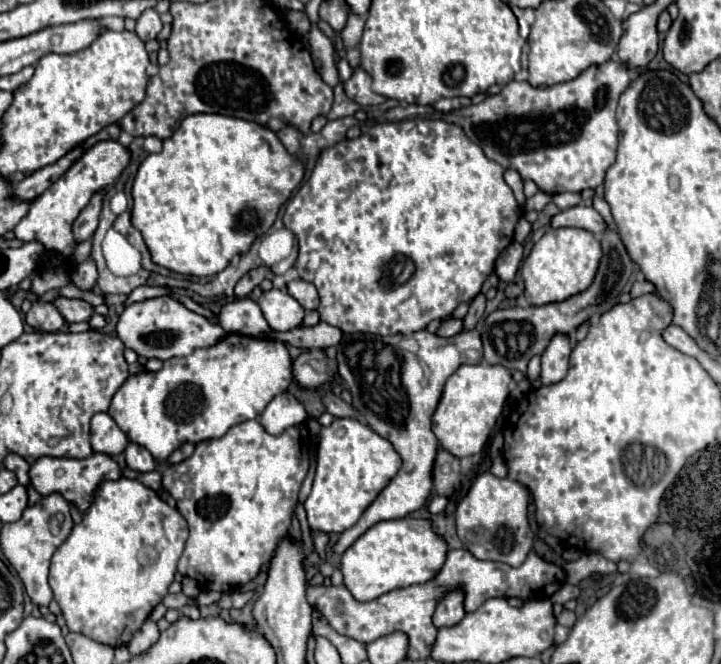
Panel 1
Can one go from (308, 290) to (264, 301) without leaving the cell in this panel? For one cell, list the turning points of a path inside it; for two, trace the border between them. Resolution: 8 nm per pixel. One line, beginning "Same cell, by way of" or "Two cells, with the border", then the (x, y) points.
Two cells, with the border (287, 290), (307, 312)

